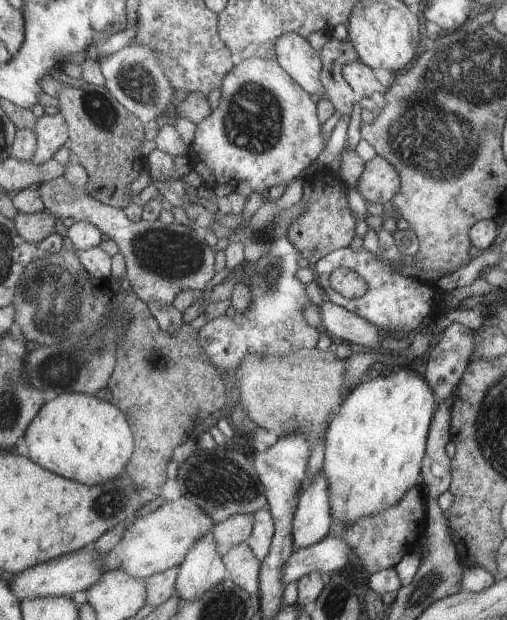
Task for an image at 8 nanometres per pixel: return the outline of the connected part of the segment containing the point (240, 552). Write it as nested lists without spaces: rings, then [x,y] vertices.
[[[243,542],[239,546],[233,546],[233,550],[225,552],[223,558],[225,558],[225,564],[229,568],[229,578],[239,588],[243,588],[251,596],[259,598],[259,570],[261,570],[261,562],[253,556],[251,548]]]

